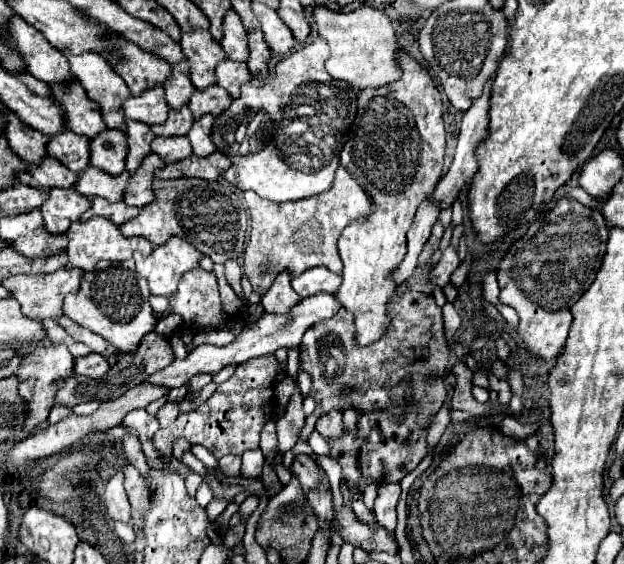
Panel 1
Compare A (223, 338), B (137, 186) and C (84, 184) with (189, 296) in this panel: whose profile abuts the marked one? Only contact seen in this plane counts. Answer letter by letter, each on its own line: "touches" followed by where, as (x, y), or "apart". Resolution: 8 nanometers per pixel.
A: touches (216, 329)
B: apart
C: apart

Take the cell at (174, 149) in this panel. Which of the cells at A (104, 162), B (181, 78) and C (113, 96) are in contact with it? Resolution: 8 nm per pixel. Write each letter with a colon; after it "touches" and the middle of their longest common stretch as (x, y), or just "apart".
A: apart
B: apart
C: apart

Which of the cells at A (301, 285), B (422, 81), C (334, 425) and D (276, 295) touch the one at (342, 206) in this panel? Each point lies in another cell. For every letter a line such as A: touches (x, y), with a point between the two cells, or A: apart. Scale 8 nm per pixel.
A: touches (316, 266)
B: touches (353, 221)
C: apart
D: touches (275, 277)

